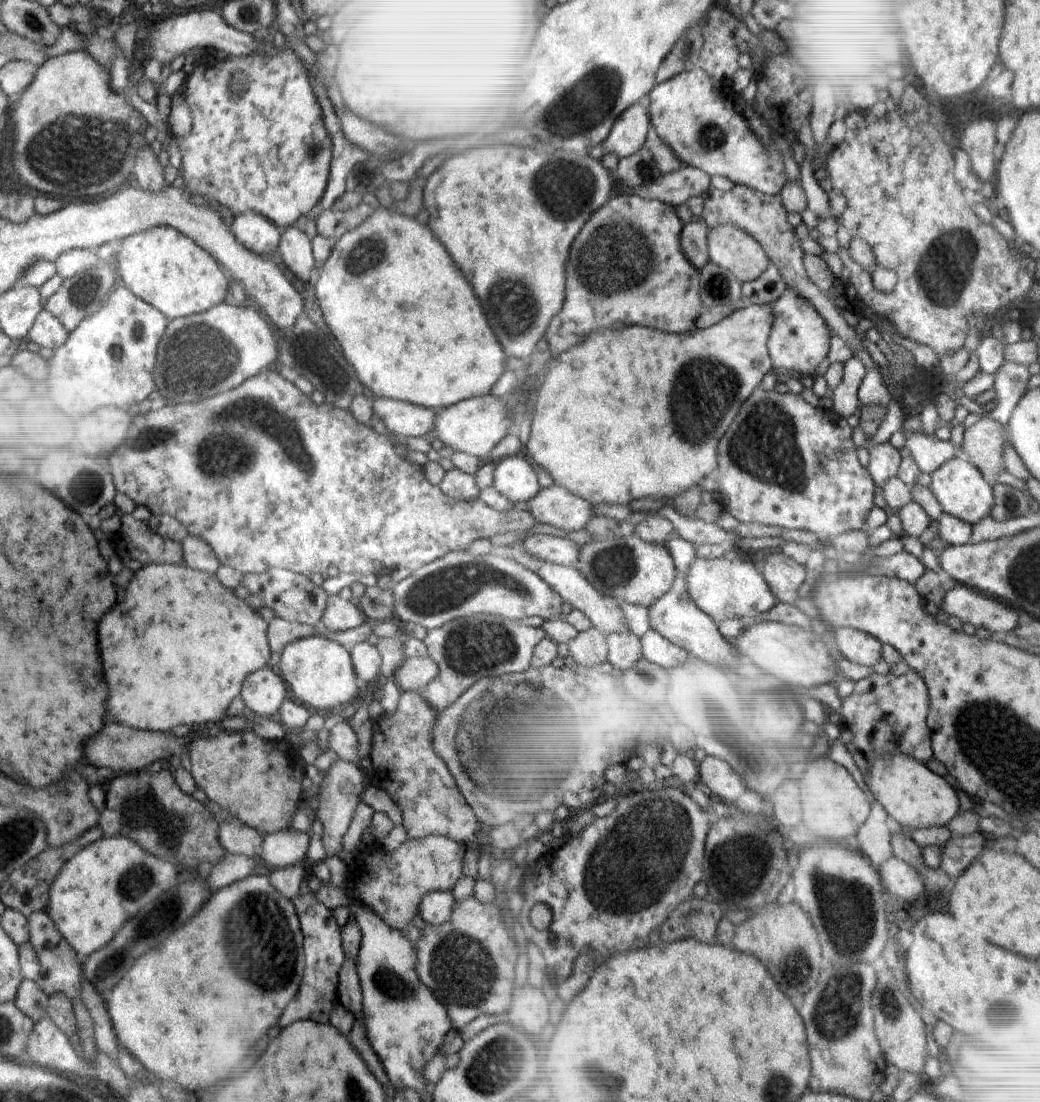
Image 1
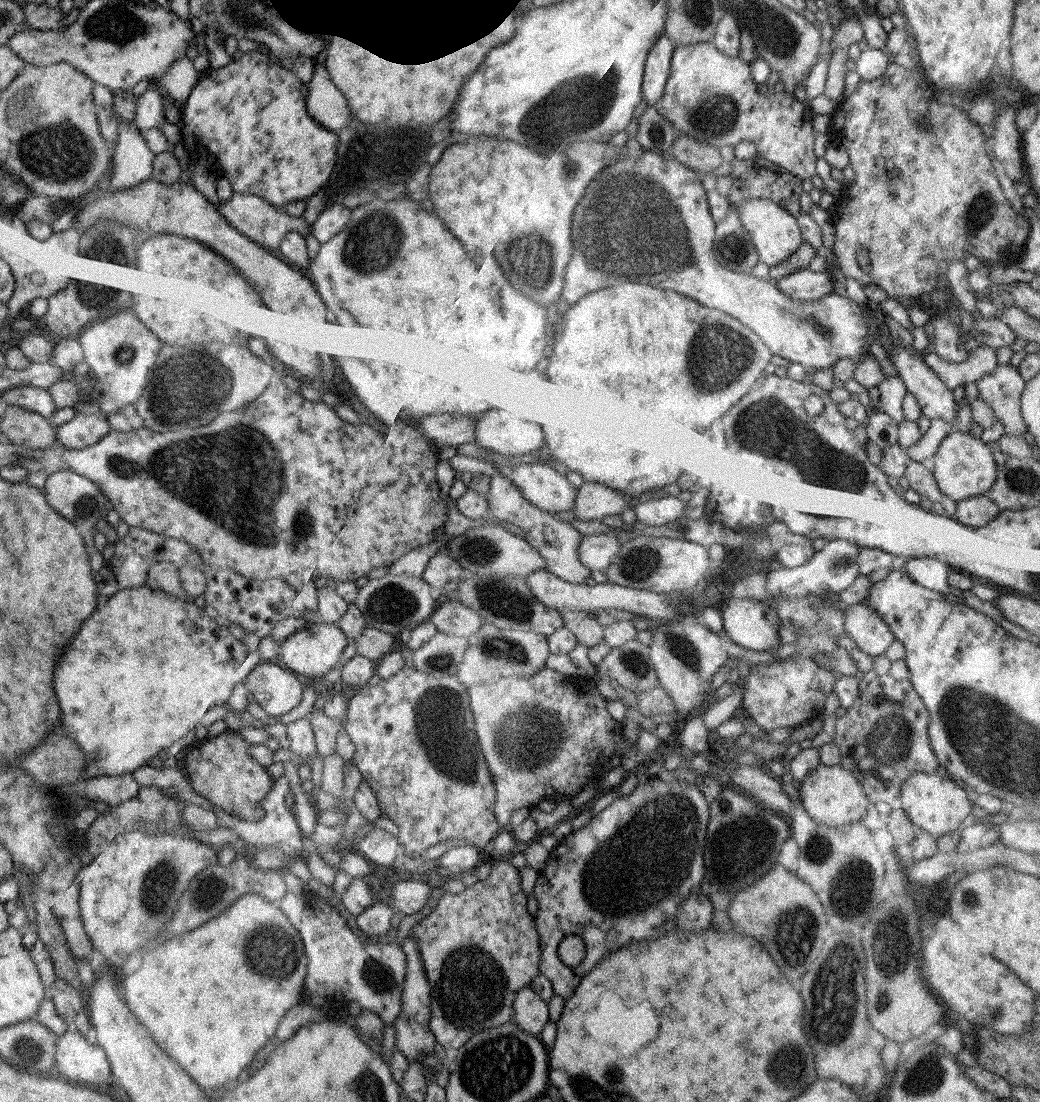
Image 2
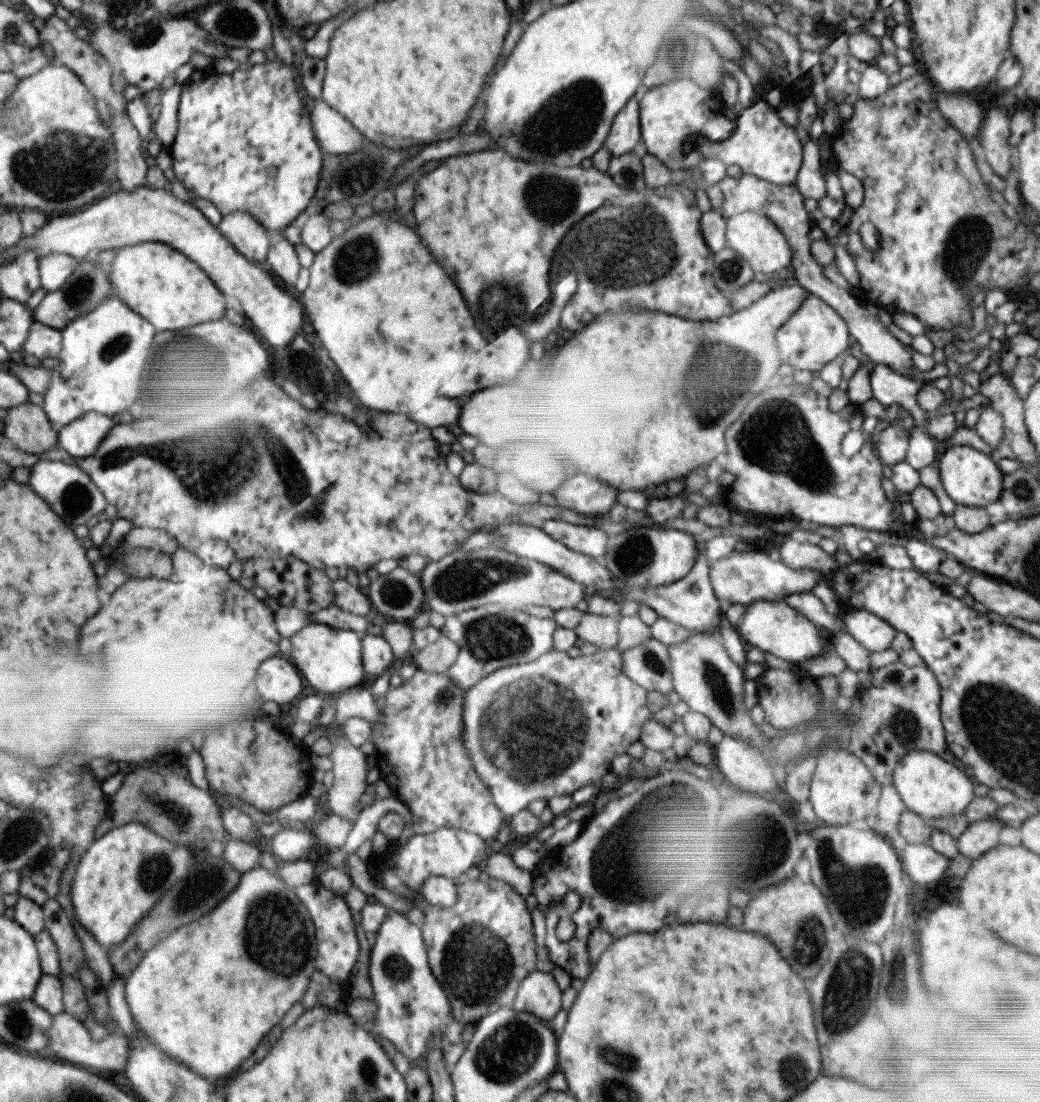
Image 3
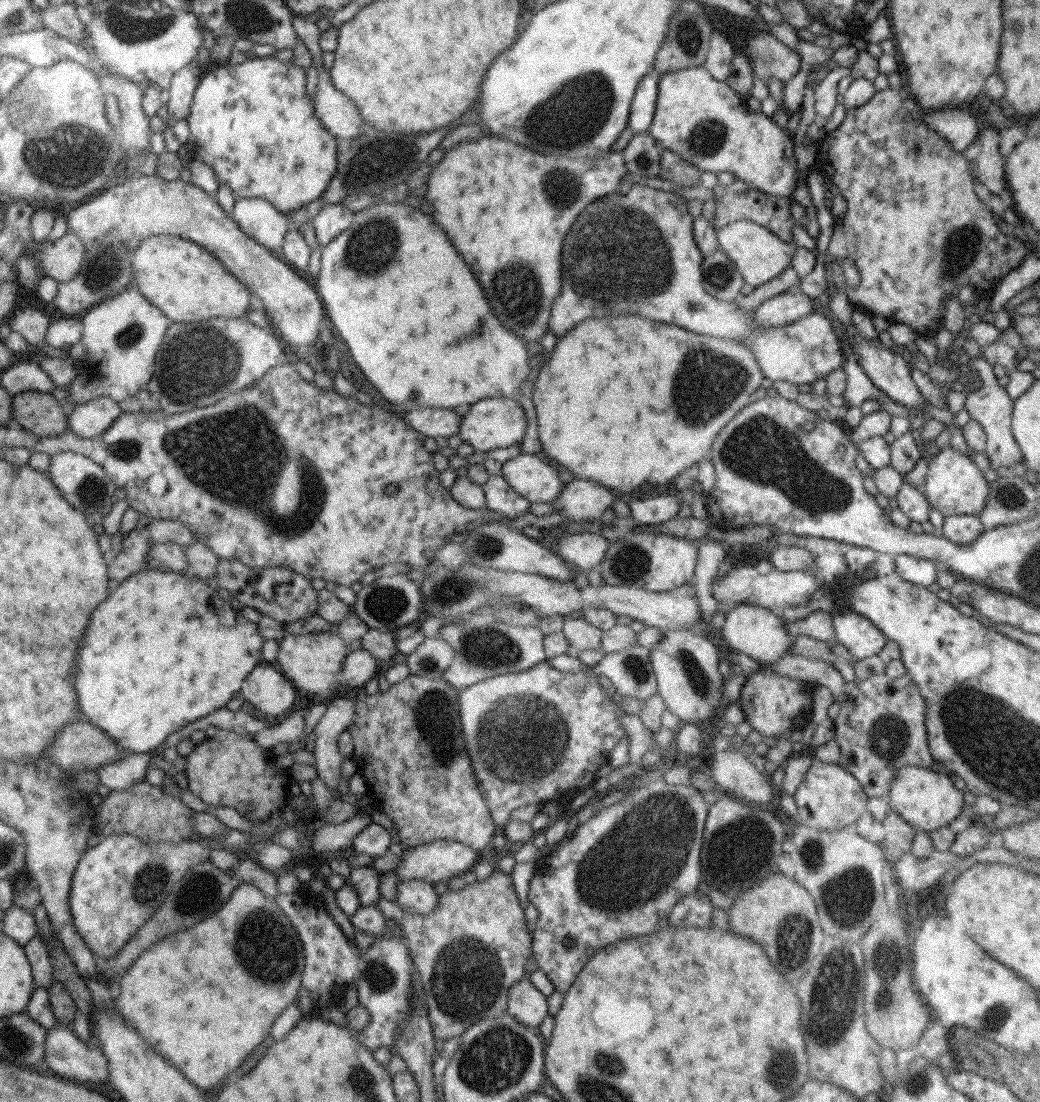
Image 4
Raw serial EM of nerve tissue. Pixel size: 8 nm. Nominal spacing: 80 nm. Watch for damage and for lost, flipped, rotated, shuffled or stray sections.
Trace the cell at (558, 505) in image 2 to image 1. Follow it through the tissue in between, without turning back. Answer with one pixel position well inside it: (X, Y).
(514, 477)

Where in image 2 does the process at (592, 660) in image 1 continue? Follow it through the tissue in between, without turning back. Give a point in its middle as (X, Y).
(589, 633)

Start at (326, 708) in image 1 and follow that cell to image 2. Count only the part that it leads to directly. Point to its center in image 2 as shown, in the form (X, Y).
(312, 654)

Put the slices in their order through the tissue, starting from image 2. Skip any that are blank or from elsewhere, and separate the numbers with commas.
2, 4, 3, 1

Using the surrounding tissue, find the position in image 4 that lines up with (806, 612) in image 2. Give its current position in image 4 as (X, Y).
(803, 611)

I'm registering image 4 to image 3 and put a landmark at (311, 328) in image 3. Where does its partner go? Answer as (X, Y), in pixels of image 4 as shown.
(324, 318)

